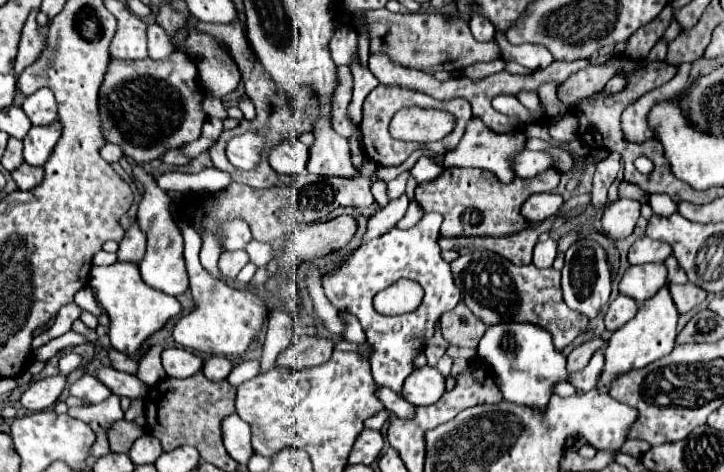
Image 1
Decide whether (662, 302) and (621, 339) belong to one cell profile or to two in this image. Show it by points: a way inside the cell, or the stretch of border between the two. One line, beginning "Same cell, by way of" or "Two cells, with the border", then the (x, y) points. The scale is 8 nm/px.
Same cell, by way of (644, 322)

